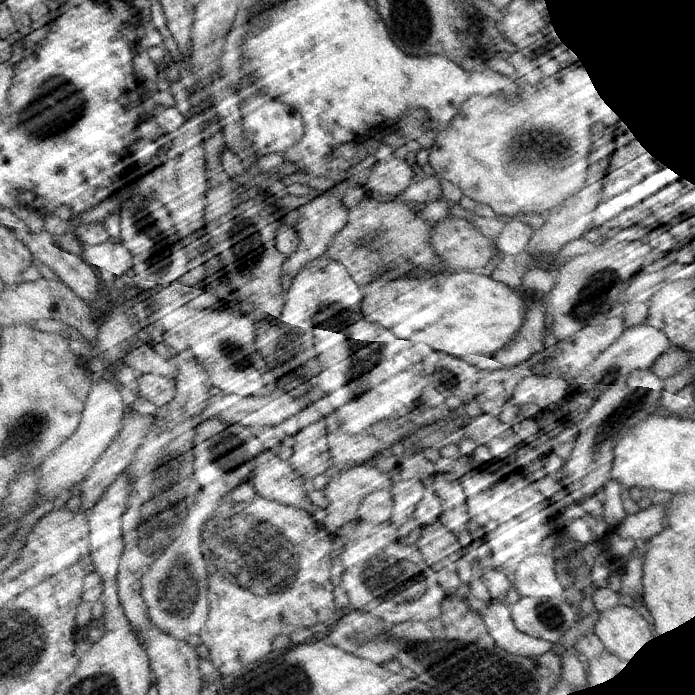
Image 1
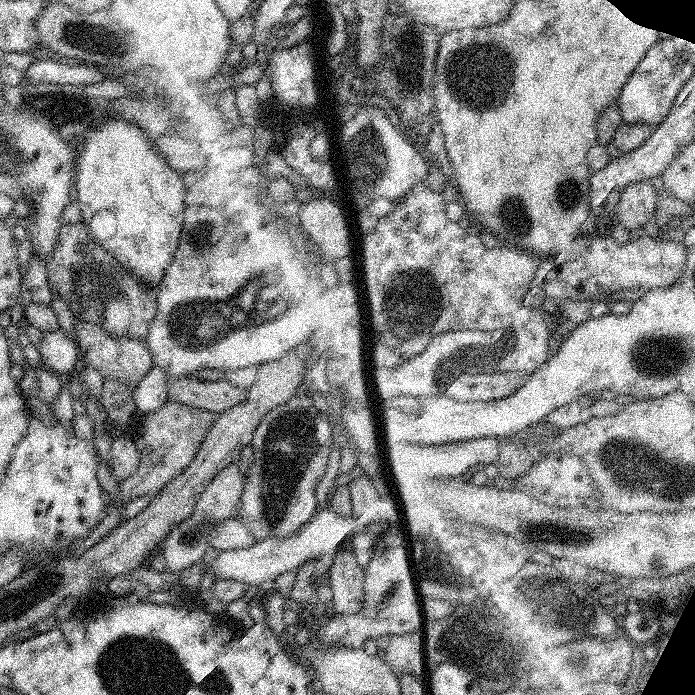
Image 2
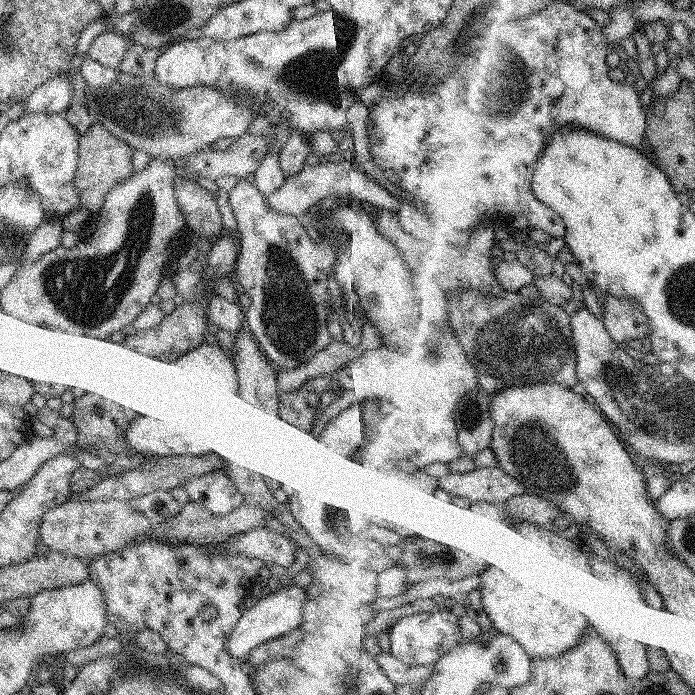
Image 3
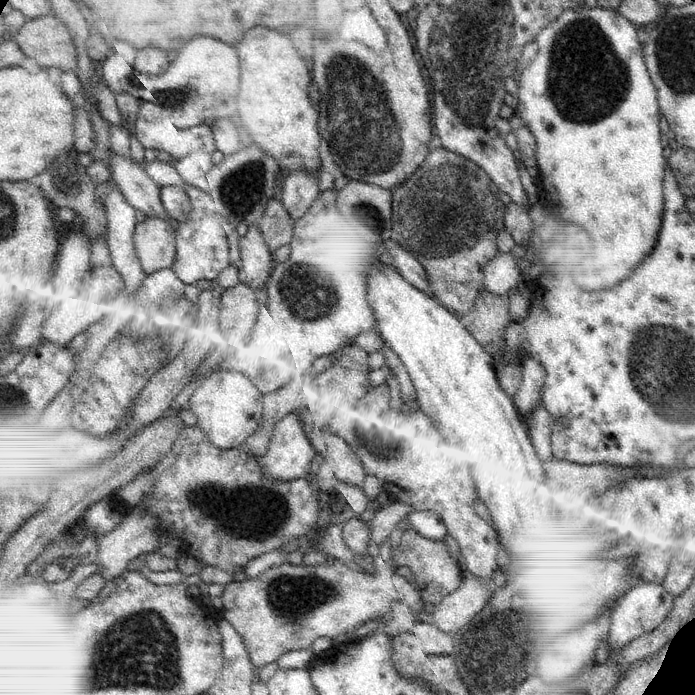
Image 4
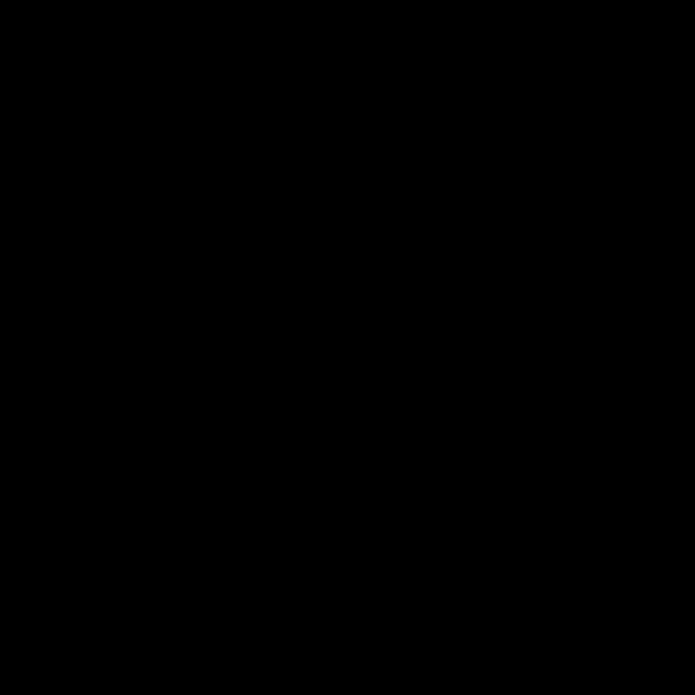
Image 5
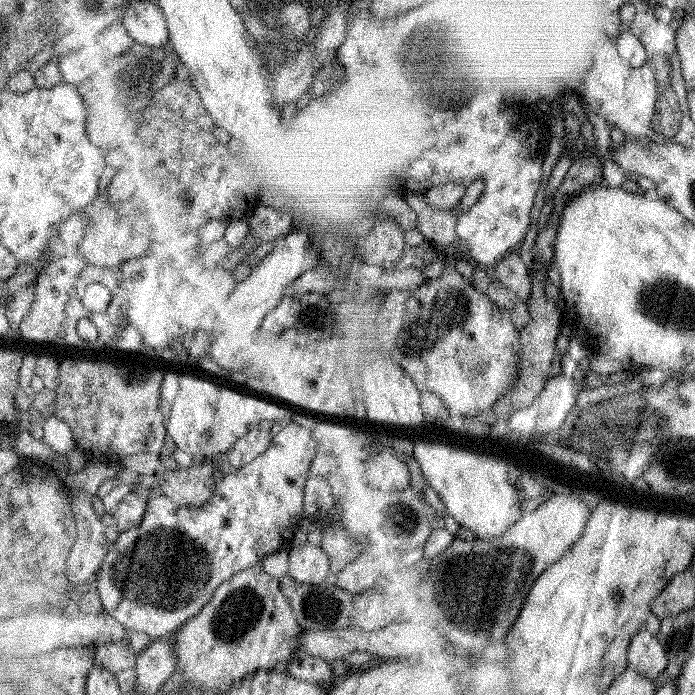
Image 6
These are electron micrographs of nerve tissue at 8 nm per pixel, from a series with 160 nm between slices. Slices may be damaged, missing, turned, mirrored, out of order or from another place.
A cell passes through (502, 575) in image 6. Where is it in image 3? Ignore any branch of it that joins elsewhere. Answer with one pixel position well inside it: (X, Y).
(497, 658)

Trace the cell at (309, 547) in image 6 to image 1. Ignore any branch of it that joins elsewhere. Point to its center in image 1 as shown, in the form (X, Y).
(439, 544)

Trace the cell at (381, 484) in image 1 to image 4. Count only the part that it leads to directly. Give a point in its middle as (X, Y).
(258, 260)

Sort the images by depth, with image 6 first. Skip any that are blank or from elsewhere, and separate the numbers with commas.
6, 4, 3, 2, 1

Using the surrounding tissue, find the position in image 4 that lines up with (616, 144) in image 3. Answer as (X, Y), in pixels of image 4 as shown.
(671, 229)

